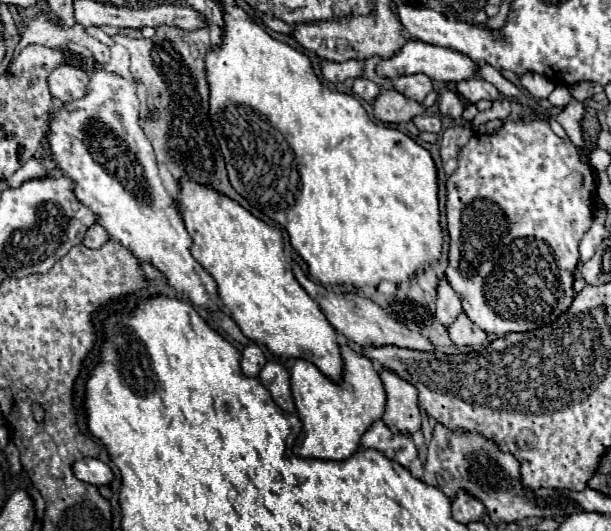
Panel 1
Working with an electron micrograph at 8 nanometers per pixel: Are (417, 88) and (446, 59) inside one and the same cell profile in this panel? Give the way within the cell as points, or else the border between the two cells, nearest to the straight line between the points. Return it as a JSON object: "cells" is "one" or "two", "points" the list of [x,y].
{"cells":"two","points":[[392,80],[398,78],[398,76],[422,73],[426,74],[426,76],[428,76],[428,78],[431,78],[431,81],[435,83]]}

